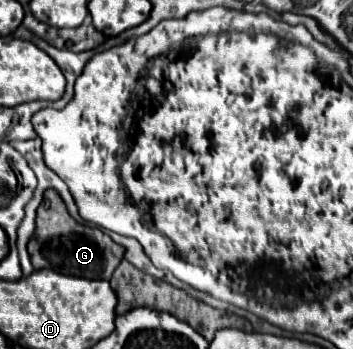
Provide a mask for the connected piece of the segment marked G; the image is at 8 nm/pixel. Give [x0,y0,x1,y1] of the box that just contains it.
[28,189,124,281]

